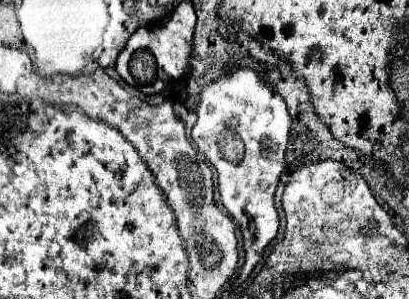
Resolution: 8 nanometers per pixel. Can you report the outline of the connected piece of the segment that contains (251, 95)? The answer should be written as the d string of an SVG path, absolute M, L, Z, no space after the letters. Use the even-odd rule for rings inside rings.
M239 67L229 75L203 85L199 89L197 103L197 123L193 125L191 137L197 149L211 161L211 165L219 173L219 193L225 209L239 223L243 233L243 249L245 263L241 267L240 278L246 281L253 267L263 255L263 249L275 239L279 227L279 215L273 205L275 187L279 183L279 175L286 168L285 149L289 143L291 115L283 97L271 91L259 75L249 67ZM223 129L233 129L243 139L243 159L233 165L225 161L217 147L217 137Z

